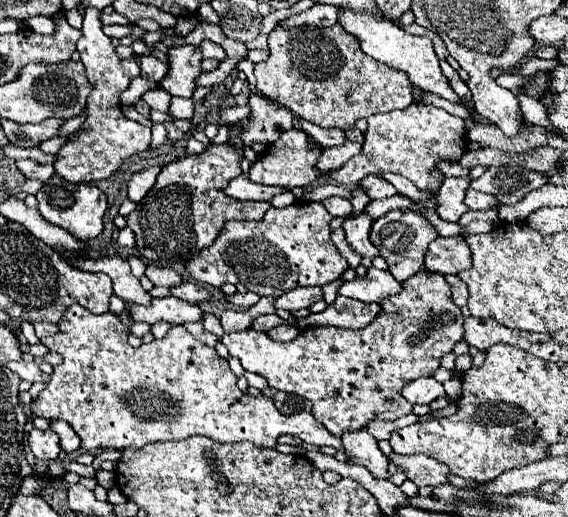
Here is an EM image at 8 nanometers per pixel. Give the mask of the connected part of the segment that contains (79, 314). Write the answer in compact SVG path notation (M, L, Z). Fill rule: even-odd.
M75 304L69 306L65 318L61 318L57 326L59 334L41 338L41 342L49 350L59 352L63 356L63 364L53 368L49 382L39 392L37 400L31 402L31 410L35 416L61 418L69 422L81 438L81 450L85 452L99 452L107 448L143 448L149 442L183 440L193 434L209 436L225 444L251 442L261 448L275 448L281 434L293 434L317 448L331 446L337 452L345 452L341 438L331 434L311 414L303 412L285 416L275 408L271 398L243 394L237 388L237 376L231 372L229 364L217 356L215 348L195 340L183 326L173 326L165 338L153 340L151 344L141 344L139 348L131 348L127 344L129 330L123 326L121 316L113 312L97 316Z

